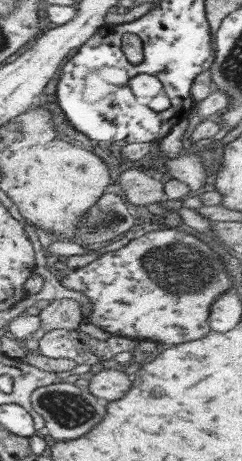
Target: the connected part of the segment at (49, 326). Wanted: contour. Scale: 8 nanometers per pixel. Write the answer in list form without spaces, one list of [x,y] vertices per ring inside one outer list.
[[[62,298],[51,302],[41,311],[42,328],[31,337],[37,341],[53,330],[78,330],[83,320],[82,304],[73,298]]]

